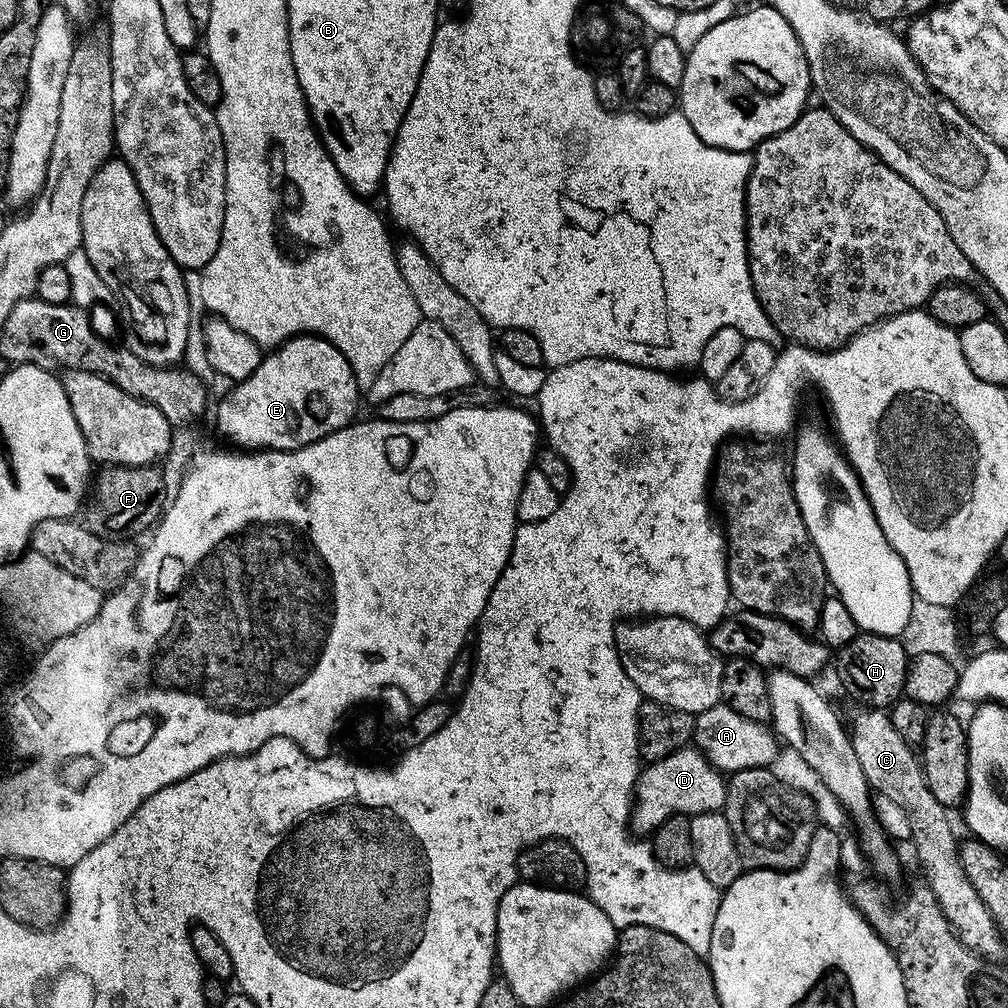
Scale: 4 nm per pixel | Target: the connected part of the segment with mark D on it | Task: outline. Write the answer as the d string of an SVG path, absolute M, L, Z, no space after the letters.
M695 746L679 748L666 758L651 761L641 771L640 778L636 781L632 824L637 833L652 834L671 816L691 818L707 812L721 811L727 793L725 773L719 772L699 748Z

